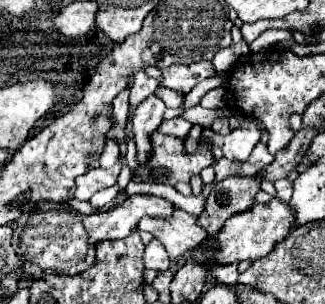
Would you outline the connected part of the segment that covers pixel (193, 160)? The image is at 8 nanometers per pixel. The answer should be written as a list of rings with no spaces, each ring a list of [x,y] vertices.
[[[155,133],[153,135],[153,155],[145,165],[139,165],[139,177],[143,181],[157,181],[175,185],[179,181],[189,183],[193,175],[199,175],[205,167],[213,165],[213,145],[207,137],[201,137],[197,151],[189,153],[185,149],[185,139]]]

